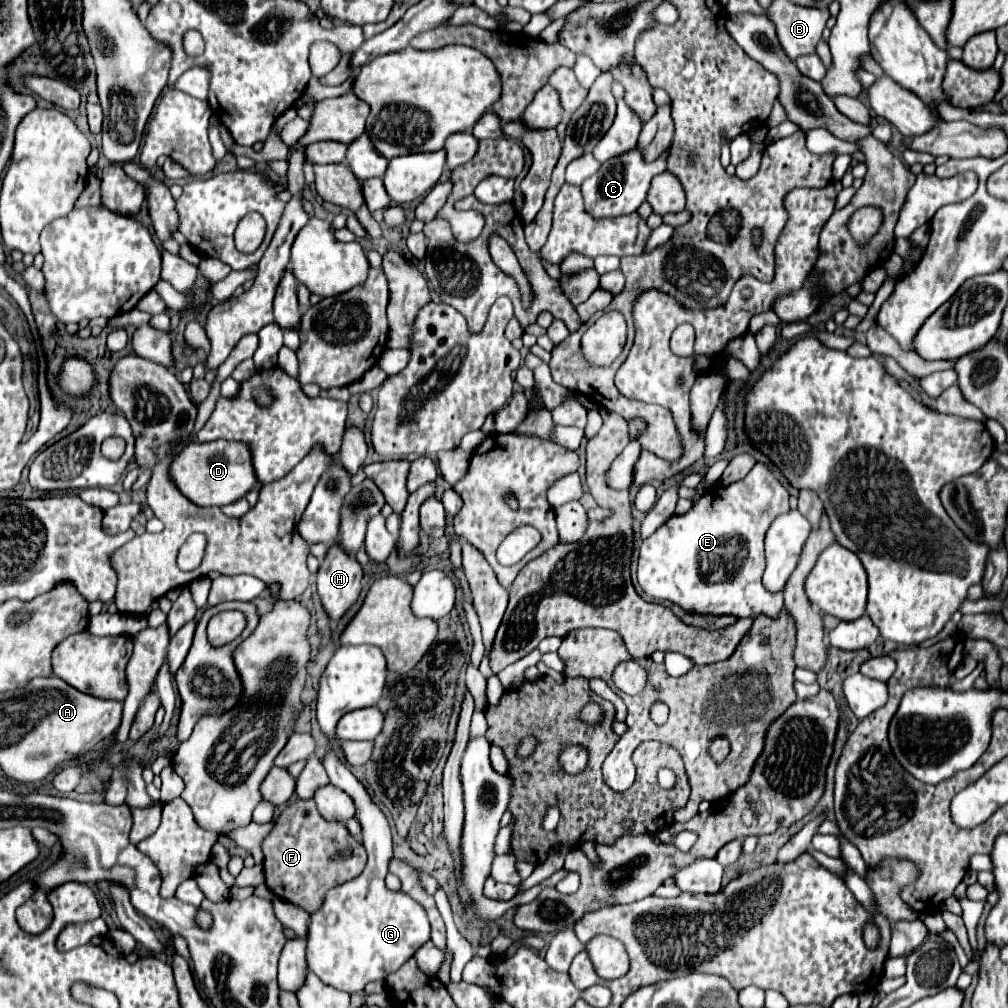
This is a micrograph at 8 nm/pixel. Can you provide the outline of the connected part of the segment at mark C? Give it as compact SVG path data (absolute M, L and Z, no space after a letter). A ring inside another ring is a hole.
M635 149L635 151L629 151L627 155L605 161L601 165L601 169L591 179L587 179L581 187L585 211L595 219L607 219L607 217L635 213L639 209L639 205L647 199L651 179L665 171L665 157L667 157L667 153L659 161L645 163L641 159L641 153Z

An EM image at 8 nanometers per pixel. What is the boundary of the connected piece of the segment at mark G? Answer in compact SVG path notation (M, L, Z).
M331 747L327 749L327 753L323 757L323 767L325 767L331 783L353 797L355 807L357 807L357 821L363 827L363 845L367 849L369 859L367 859L365 871L357 879L351 879L347 883L341 883L341 885L329 889L323 899L323 905L315 913L311 913L309 931L305 937L307 965L319 979L323 979L327 985L337 987L339 991L361 991L369 981L387 979L389 973L395 973L405 961L409 961L417 953L417 949L431 939L431 925L429 925L429 917L427 917L425 909L415 899L411 899L401 889L391 891L385 885L387 865L389 865L393 847L391 847L391 829L389 829L389 823L387 823L385 815L381 813L379 805L369 797L369 793L359 783L359 779L349 771L347 765L341 763L341 759L335 755L335 751Z

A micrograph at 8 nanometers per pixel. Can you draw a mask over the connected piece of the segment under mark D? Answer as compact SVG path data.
M191 441L181 453L177 453L177 459L173 459L171 473L181 493L199 507L223 507L235 503L259 485L253 467L251 447L241 441Z

